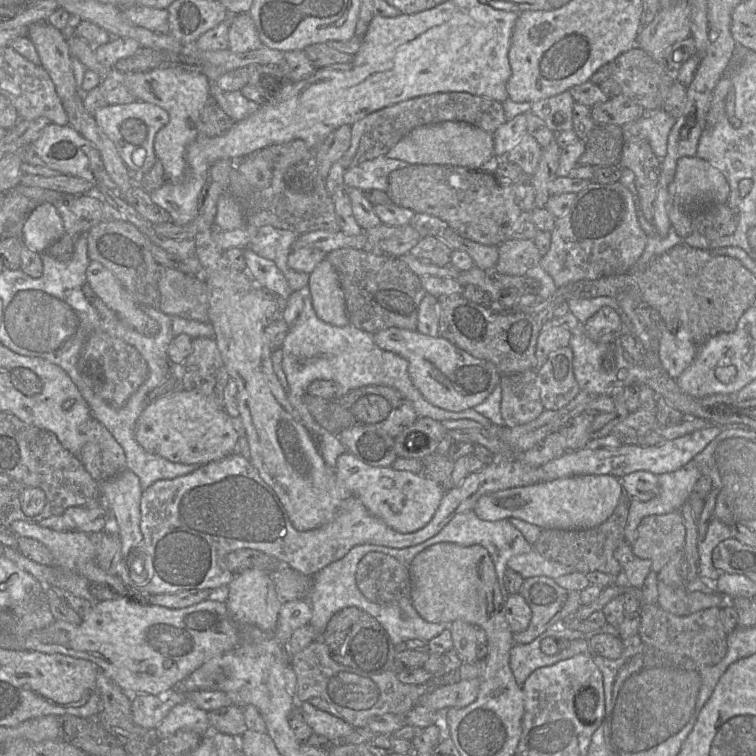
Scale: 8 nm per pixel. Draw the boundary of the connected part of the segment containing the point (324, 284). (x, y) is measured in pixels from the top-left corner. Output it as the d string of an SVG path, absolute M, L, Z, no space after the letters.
M326 258L310 273L308 286L320 320L337 327L350 323L337 271Z

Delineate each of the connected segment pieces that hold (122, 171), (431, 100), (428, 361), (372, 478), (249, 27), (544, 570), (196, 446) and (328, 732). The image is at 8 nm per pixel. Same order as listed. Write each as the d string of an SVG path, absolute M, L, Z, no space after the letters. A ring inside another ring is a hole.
M41 21L28 26L27 37L33 42L41 66L47 71L55 85L57 95L66 111L69 119L69 126L73 127L84 138L92 142L100 152L104 168L115 184L117 192L124 198L131 189L128 169L123 162L113 141L97 125L95 117L89 114L83 104L83 96L77 90L76 81L71 65L71 55L65 35L47 21Z
M438 92L418 96L372 112L353 123L351 143L345 154L330 168L326 178L326 189L331 197L345 188L344 174L358 164L385 156L405 135L416 127L445 121L466 122L489 133L507 121L501 102L476 96L467 92Z
M397 327L374 334L375 344L408 362L408 373L415 388L426 401L443 410L461 412L483 403L499 384L501 374L494 364L478 359L445 338L424 335Z
M349 452L337 459L335 473L341 484L363 503L366 509L400 533L412 533L433 518L445 491L423 474L370 466Z
M249 13L230 16L228 31L228 49L234 53L242 53L258 49L262 46L254 22Z
M535 549L529 553L520 554L509 559L509 569L518 573L523 579L545 576L553 580L576 571L571 566L548 560Z
M180 388L150 401L138 417L134 436L147 452L182 464L209 464L236 453L239 440L233 419L205 395Z
M309 702L301 703L301 709L305 721L312 728L314 734L325 736L331 741L341 742L354 730L354 727L342 718L321 711Z

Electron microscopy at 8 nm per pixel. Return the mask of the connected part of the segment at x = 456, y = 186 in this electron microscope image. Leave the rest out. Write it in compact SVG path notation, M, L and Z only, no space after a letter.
M409 164L390 173L386 193L394 204L440 218L466 239L498 246L511 236L525 217L516 202L512 183L498 177L491 167L472 169L454 165Z

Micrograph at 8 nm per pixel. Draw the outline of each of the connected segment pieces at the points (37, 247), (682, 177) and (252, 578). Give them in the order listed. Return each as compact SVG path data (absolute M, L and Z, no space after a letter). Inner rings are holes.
M41 203L25 218L20 238L29 250L42 254L65 233L62 218L54 205Z
M695 156L678 160L668 190L670 194L668 216L671 229L682 238L692 233L692 214L695 210L715 204L726 204L729 197L729 185L723 174L708 162Z
M248 569L235 573L231 582L226 586L223 597L231 618L238 625L255 625L263 631L275 629L282 604L278 598L275 585L269 572L260 569Z

